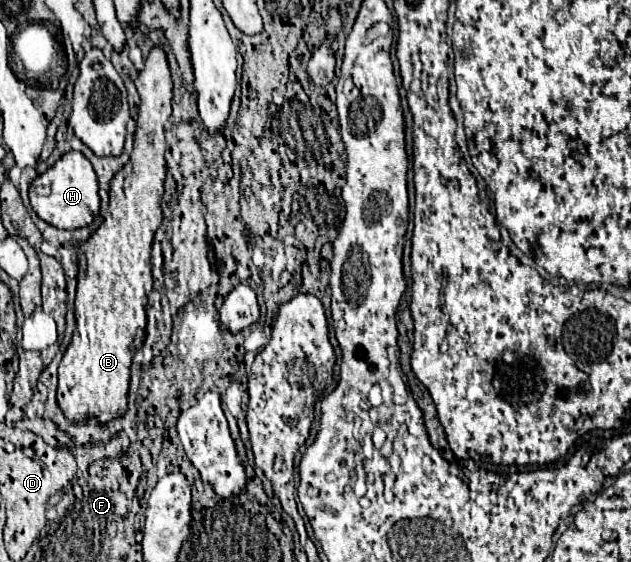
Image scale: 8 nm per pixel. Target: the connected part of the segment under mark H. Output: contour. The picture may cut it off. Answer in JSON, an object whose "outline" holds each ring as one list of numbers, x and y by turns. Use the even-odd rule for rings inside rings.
{"outline":[[80,151,64,153,50,169,30,183,30,205,40,219,58,229,78,229,90,225,100,211,98,181,92,163]]}

